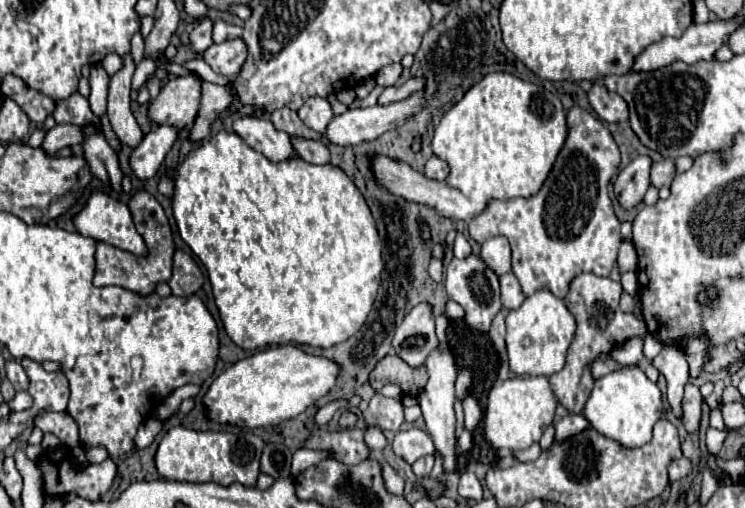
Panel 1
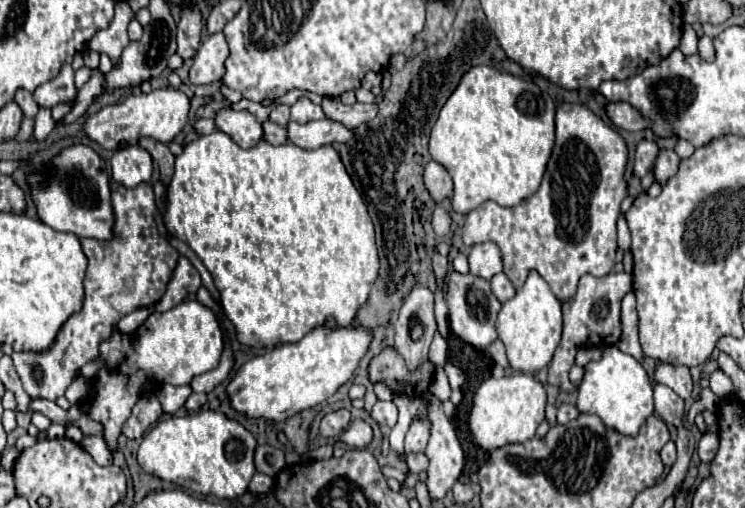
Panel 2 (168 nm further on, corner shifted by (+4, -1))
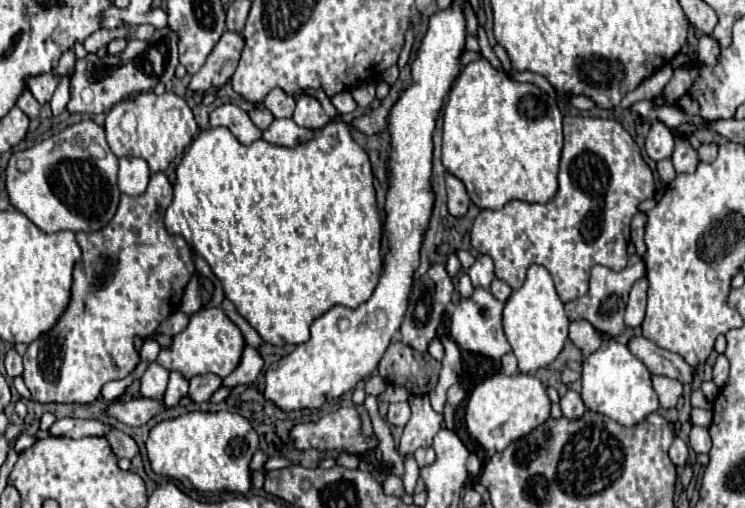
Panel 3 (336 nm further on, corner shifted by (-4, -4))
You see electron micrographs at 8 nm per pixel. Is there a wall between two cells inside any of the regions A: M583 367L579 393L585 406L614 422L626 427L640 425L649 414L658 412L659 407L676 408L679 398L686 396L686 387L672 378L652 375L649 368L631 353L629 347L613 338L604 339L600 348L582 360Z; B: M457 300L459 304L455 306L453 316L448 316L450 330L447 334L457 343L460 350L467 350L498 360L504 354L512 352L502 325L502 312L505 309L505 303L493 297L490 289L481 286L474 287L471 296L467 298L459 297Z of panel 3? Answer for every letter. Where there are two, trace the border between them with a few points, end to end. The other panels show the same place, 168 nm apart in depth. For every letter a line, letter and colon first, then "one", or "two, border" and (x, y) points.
A: two, border (652, 375), (652, 388), (660, 405)
B: one

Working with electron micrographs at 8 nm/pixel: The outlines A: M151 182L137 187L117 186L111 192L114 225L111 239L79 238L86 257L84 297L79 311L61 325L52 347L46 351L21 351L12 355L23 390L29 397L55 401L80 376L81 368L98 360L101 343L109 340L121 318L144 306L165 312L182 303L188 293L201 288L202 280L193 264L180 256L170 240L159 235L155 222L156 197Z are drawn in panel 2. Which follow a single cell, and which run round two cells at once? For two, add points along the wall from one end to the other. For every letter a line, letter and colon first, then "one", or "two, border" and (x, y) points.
A: two, border (180, 256), (167, 283), (165, 292), (153, 305)

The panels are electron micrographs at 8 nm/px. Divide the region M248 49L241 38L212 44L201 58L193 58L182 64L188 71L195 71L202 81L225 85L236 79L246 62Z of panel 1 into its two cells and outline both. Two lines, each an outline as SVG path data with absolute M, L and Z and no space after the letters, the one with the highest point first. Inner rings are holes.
M234 38L222 44L212 44L202 57L211 66L213 72L234 80L238 76L238 71L244 66L247 55L246 42L241 38Z
M203 57L187 60L185 64L182 64L182 66L184 66L185 69L188 69L189 72L197 72L202 81L222 85L230 83L231 81L226 76L222 76L222 74L216 74L216 72L213 72L213 69L211 68L211 66L209 66L209 64L207 64L207 62L205 62Z

